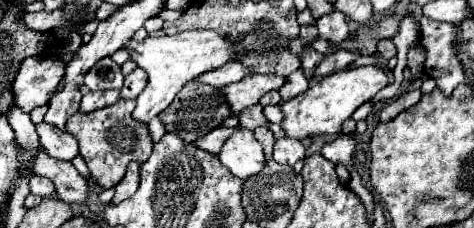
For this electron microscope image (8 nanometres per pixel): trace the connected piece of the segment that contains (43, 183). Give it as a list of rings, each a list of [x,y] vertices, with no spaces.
[[[34,175],[34,177],[30,179],[30,191],[32,191],[34,195],[40,195],[40,197],[54,197],[54,195],[56,195],[54,183],[52,183],[50,179],[38,177],[38,175]]]

